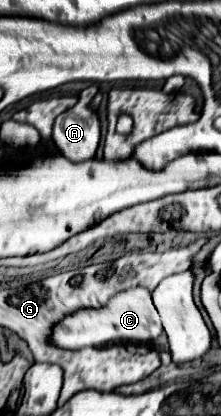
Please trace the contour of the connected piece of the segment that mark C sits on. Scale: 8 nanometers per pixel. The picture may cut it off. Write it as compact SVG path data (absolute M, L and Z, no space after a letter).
M132 287L116 293L104 307L98 309L78 309L66 315L54 327L54 343L62 349L82 349L82 347L102 347L116 341L154 341L162 333L162 323L158 311L152 303L152 291L146 287Z

